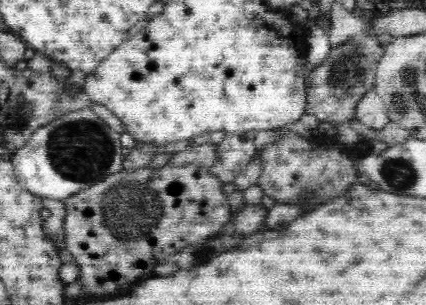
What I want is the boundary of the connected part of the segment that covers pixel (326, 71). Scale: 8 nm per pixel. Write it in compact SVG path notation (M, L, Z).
M365 25L363 31L332 47L328 58L309 72L305 114L314 114L319 122L329 122L335 127L354 118L357 103L375 86L377 64L383 56L383 47L377 40L379 35L372 34L371 27Z

